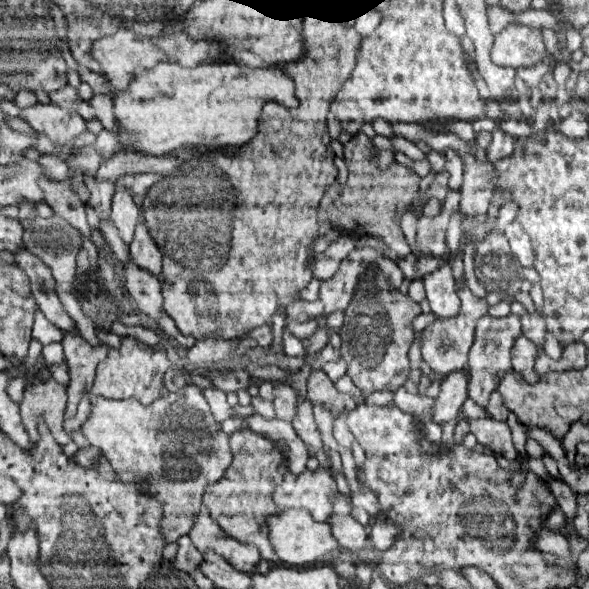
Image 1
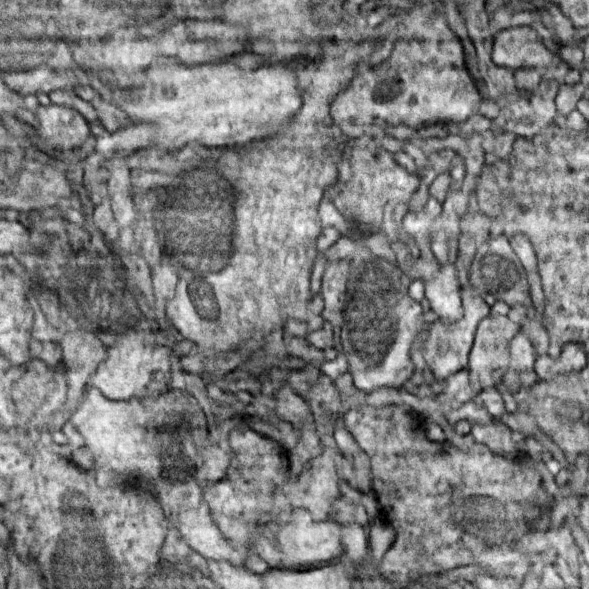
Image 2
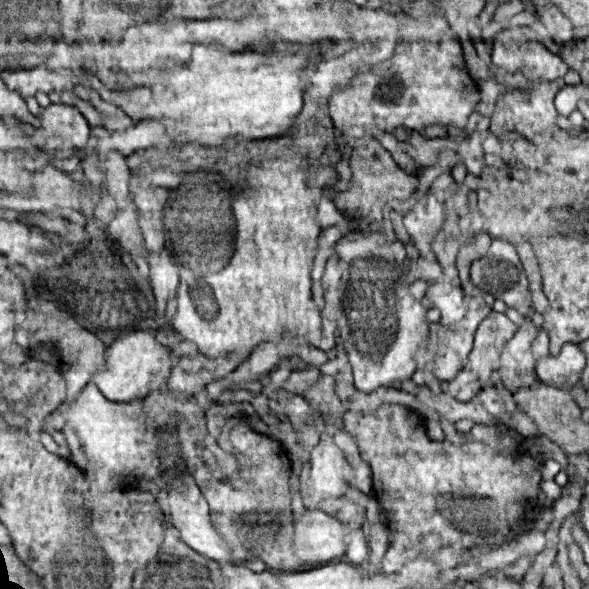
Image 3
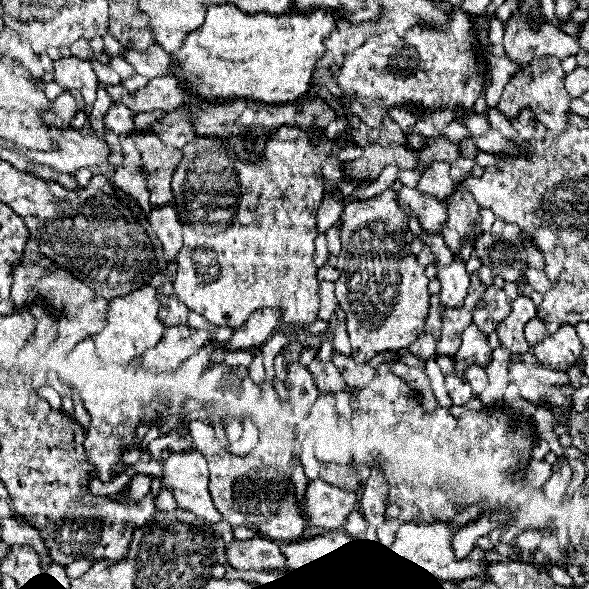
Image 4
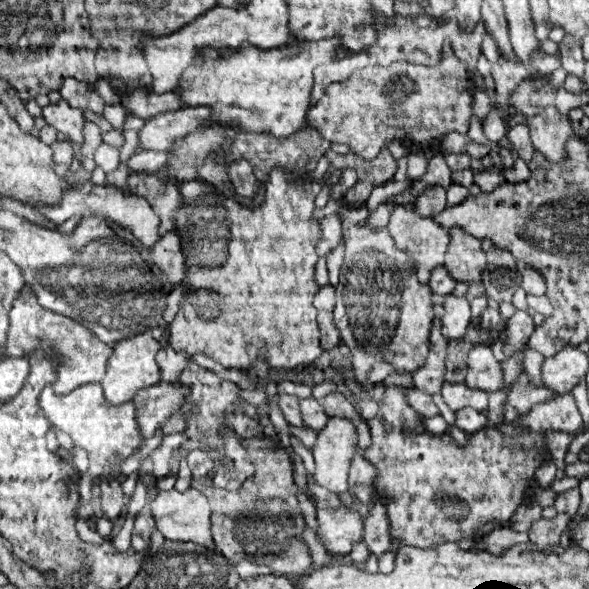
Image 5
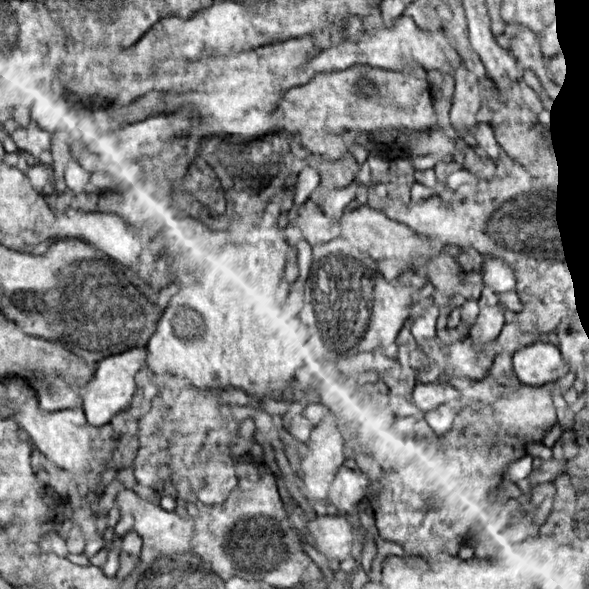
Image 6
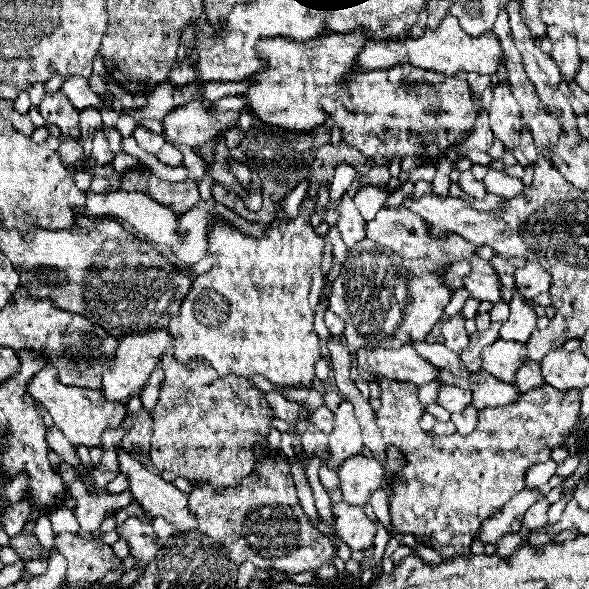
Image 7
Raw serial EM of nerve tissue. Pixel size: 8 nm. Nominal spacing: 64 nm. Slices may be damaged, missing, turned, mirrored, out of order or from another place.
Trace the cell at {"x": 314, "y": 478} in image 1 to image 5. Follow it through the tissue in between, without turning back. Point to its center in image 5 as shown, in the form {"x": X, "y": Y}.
{"x": 337, "y": 444}

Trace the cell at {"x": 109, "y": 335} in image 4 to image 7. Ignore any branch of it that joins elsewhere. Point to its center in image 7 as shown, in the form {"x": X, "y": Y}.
{"x": 138, "y": 354}

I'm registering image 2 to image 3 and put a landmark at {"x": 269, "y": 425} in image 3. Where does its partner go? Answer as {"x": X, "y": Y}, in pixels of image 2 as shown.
{"x": 269, "y": 425}

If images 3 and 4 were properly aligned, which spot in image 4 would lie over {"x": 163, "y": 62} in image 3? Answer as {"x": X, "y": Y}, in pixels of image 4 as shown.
{"x": 176, "y": 22}

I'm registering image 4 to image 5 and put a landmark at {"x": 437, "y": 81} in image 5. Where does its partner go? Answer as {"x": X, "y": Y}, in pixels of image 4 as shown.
{"x": 449, "y": 55}

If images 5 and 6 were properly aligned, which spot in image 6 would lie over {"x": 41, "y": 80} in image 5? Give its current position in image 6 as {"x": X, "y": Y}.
{"x": 10, "y": 104}

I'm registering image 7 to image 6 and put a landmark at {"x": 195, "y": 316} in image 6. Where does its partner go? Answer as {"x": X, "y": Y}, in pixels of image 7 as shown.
{"x": 217, "y": 299}

